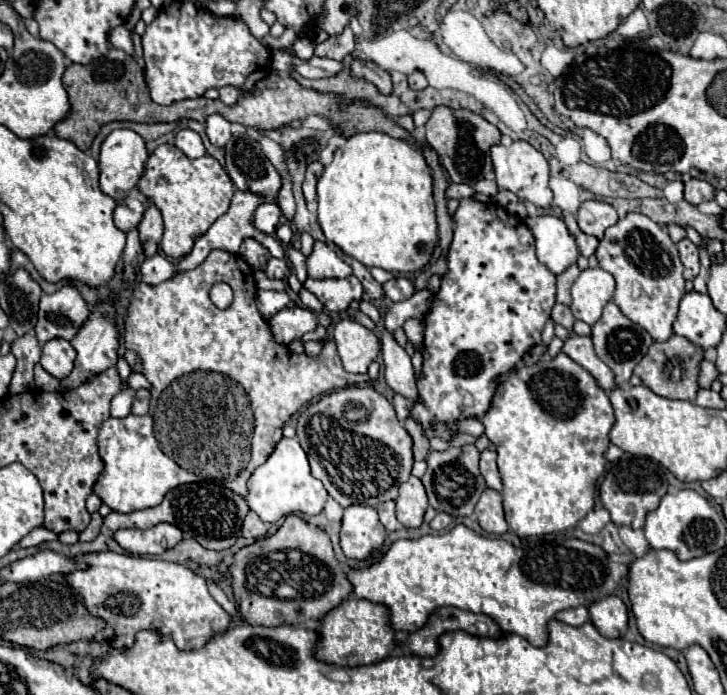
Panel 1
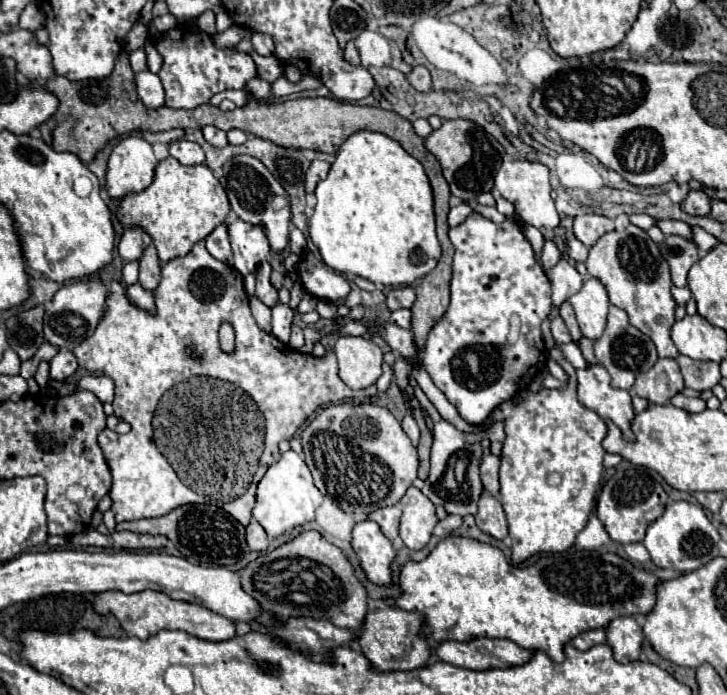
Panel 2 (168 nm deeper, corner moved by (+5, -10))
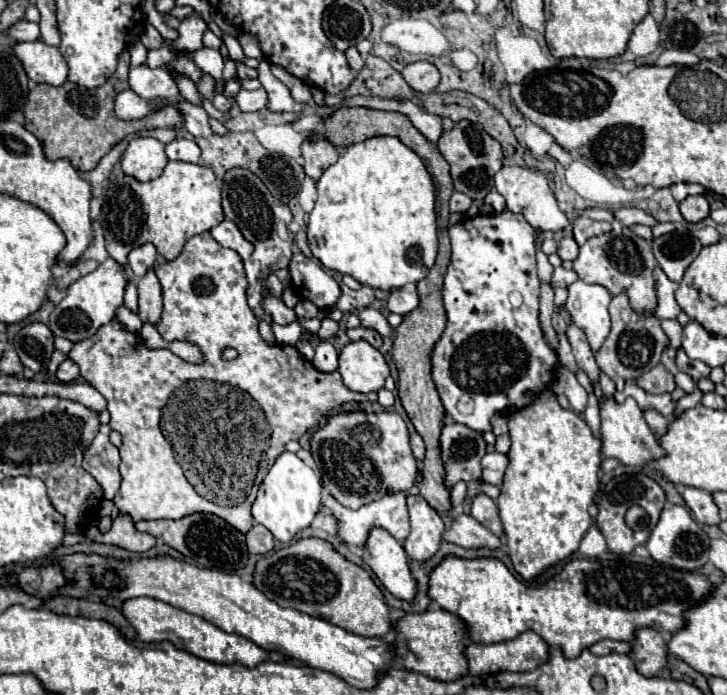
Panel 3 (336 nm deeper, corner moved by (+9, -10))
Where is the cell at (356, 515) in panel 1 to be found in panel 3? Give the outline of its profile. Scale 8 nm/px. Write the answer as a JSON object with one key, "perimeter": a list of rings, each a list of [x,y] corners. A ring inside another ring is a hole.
{"perimeter":[[[379,526],[371,528],[363,546],[363,562],[395,598],[411,600],[415,596],[415,580],[407,566],[407,554],[387,530]]]}

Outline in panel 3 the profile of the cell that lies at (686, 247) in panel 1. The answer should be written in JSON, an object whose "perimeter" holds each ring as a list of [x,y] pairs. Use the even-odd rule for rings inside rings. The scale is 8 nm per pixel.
{"perimeter":[[[671,232],[653,240],[655,260],[673,282],[681,282],[683,272],[701,248],[701,242],[691,232]]]}

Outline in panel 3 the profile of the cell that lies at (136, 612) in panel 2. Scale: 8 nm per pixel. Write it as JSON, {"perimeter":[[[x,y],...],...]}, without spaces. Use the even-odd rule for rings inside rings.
{"perimeter":[[[131,598],[125,600],[121,606],[123,616],[131,622],[131,626],[137,630],[137,638],[141,642],[161,642],[171,640],[177,648],[191,652],[193,656],[199,656],[203,660],[211,662],[241,662],[249,668],[269,658],[269,654],[259,648],[257,644],[249,642],[245,636],[239,634],[225,634],[221,628],[213,626],[211,622],[205,622],[205,618],[197,618],[195,614],[189,614],[185,610],[177,610],[175,606],[169,606],[155,598]]]}

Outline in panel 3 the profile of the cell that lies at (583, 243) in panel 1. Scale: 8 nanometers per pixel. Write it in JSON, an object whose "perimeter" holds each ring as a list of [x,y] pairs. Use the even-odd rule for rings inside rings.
{"perimeter":[[[561,238],[557,254],[561,256],[561,260],[575,260],[579,254],[579,244],[573,238]]]}

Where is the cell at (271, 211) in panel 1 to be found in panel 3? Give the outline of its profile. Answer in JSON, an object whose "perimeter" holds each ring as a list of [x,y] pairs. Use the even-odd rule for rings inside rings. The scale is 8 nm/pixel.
{"perimeter":[[[223,220],[221,224],[217,224],[213,230],[211,230],[211,236],[223,246],[223,248],[229,248],[233,252],[237,252],[243,262],[249,260],[251,252],[253,252],[253,244],[239,232],[239,228],[231,222],[231,220]]]}

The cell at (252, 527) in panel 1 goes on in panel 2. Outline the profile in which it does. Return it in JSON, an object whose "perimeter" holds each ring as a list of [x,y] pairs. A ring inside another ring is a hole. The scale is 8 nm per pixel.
{"perimeter":[[[251,520],[251,524],[247,526],[247,544],[251,550],[257,550],[257,552],[263,552],[269,548],[269,538],[257,520]]]}

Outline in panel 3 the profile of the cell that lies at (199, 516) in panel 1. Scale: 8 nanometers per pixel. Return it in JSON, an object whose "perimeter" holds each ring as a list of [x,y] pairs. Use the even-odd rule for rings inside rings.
{"perimeter":[[[189,514],[179,520],[141,520],[141,522],[135,522],[135,528],[139,532],[149,532],[155,538],[163,536],[165,544],[181,552],[185,558],[195,560],[197,566],[237,572],[247,564],[245,534],[241,534],[239,530],[235,530],[215,514]]]}

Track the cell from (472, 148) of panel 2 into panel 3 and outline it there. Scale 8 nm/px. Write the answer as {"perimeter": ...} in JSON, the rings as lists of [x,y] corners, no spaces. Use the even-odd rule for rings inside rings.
{"perimeter":[[[461,120],[453,126],[453,130],[443,132],[437,148],[441,152],[441,156],[449,162],[451,166],[451,180],[453,180],[453,188],[457,192],[467,194],[473,200],[483,200],[489,190],[493,188],[493,176],[497,174],[497,170],[501,168],[501,160],[503,160],[503,150],[501,144],[497,140],[493,140],[481,124],[477,122],[469,122],[469,120]]]}

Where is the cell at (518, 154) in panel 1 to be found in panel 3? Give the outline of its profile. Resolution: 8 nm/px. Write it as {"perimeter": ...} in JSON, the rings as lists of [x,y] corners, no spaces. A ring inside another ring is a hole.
{"perimeter":[[[503,166],[495,174],[495,188],[507,200],[507,208],[511,212],[523,214],[525,220],[533,228],[539,228],[539,230],[545,230],[545,232],[547,230],[559,232],[559,230],[563,230],[569,224],[567,216],[559,210],[557,200],[555,200],[555,196],[549,190],[547,176],[541,174],[541,172],[535,172],[535,170],[529,170],[529,168],[521,168],[521,166]]]}

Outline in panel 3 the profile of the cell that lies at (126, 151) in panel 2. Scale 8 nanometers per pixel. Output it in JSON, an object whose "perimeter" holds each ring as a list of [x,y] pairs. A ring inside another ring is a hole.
{"perimeter":[[[133,138],[121,156],[123,174],[135,178],[137,182],[149,182],[157,178],[165,164],[165,144],[157,142],[155,138]]]}

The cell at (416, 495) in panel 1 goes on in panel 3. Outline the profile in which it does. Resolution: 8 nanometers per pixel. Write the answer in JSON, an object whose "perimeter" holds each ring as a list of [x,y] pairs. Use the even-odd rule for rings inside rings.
{"perimeter":[[[409,494],[407,508],[411,518],[411,532],[405,538],[403,548],[409,558],[423,562],[437,552],[445,524],[437,510],[431,508],[423,496]]]}

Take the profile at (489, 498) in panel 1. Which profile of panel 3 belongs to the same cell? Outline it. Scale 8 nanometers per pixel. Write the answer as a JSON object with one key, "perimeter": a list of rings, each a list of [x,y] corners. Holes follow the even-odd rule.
{"perimeter":[[[479,494],[473,498],[473,504],[471,504],[471,516],[483,524],[489,532],[493,532],[495,536],[503,536],[503,526],[501,526],[501,520],[499,520],[499,512],[497,512],[497,504],[485,496],[485,494]]]}

